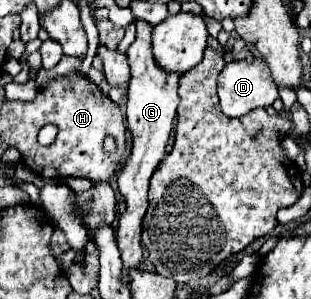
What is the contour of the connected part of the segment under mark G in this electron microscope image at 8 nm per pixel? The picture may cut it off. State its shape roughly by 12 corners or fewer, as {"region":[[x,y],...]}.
{"region":[[154,26],[128,48],[132,154],[118,174],[124,278],[142,258],[148,184],[178,110],[180,74],[156,66]]}

